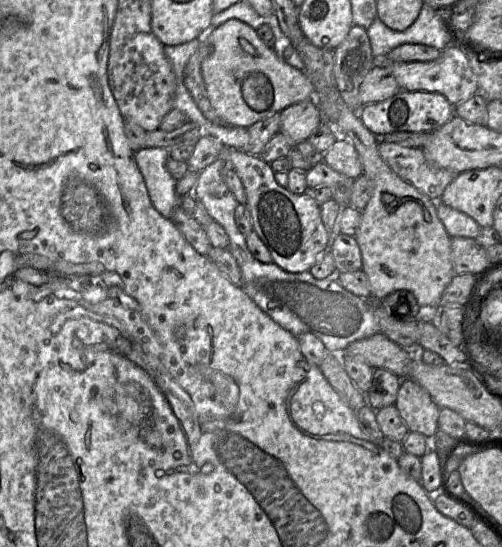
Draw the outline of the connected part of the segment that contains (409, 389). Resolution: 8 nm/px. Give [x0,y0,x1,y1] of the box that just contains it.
[395,379,440,439]

